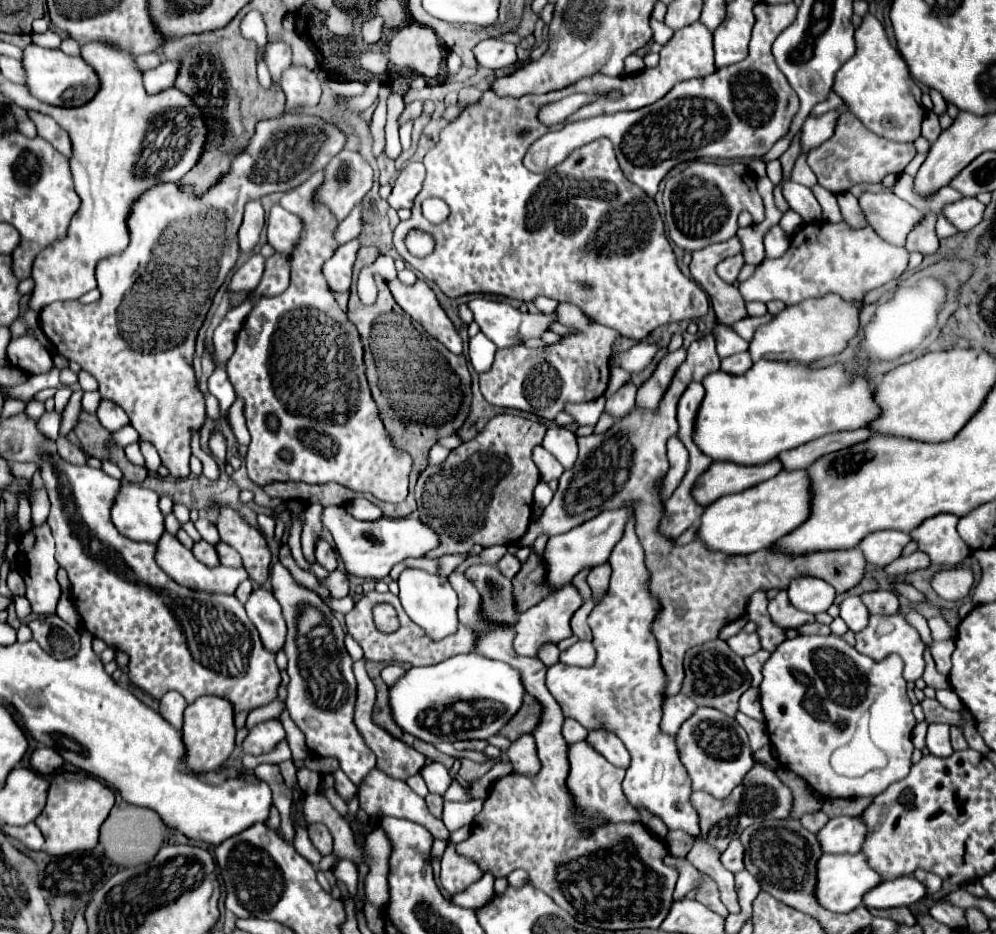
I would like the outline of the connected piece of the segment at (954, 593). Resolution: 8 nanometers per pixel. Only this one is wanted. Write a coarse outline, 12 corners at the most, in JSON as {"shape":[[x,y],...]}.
{"shape":[[968,565],[938,571],[930,585],[946,601],[974,587]]}

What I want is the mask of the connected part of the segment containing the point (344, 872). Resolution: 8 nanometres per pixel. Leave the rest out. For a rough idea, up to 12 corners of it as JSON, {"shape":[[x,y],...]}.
{"shape":[[338,863],[334,875],[356,893],[358,875],[354,863]]}

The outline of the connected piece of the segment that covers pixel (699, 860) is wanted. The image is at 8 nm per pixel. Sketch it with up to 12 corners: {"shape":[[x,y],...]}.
{"shape":[[696,839],[686,859],[718,883],[720,901],[740,913],[734,875],[720,855]]}

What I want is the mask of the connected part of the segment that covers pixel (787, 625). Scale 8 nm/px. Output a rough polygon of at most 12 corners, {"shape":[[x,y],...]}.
{"shape":[[780,591],[768,613],[774,625],[798,629],[816,617],[794,609],[788,595]]}

